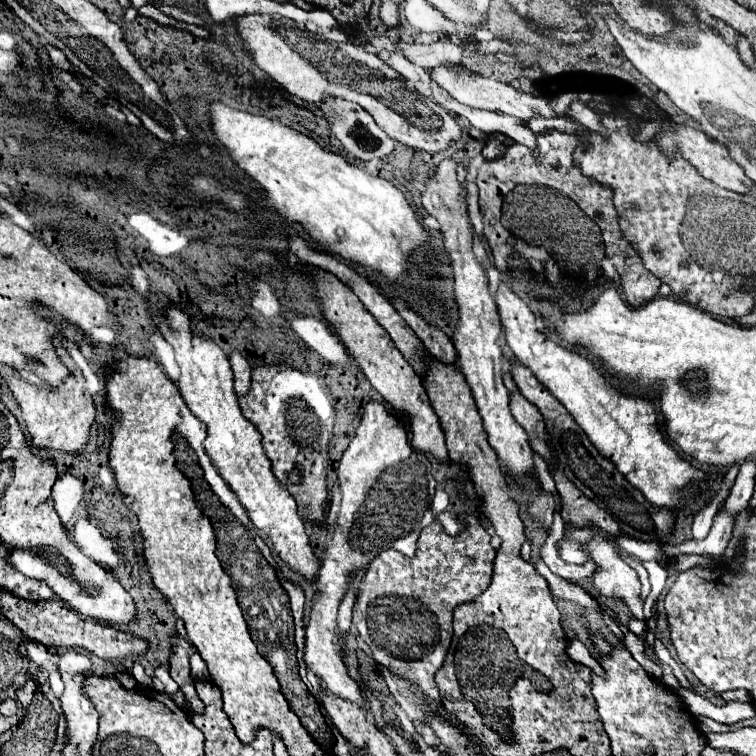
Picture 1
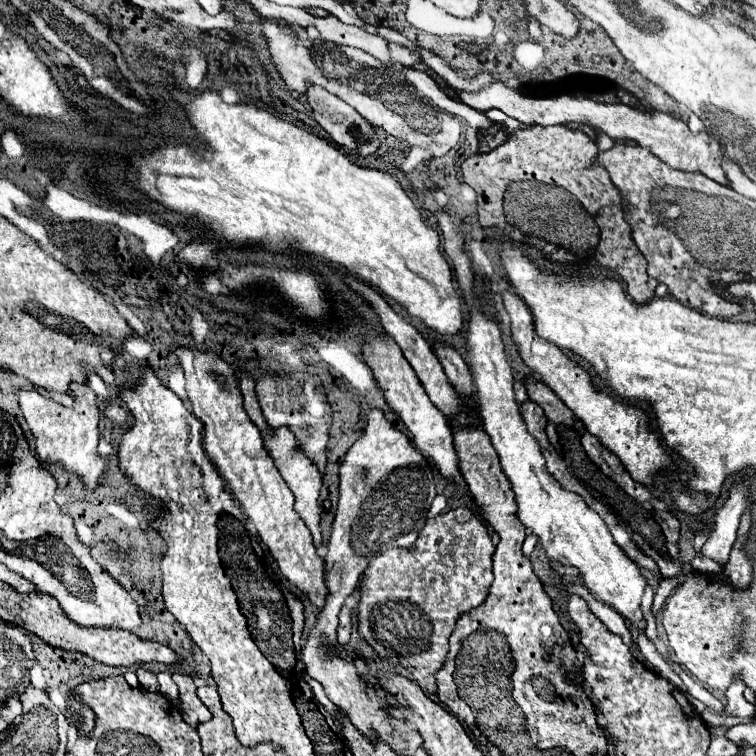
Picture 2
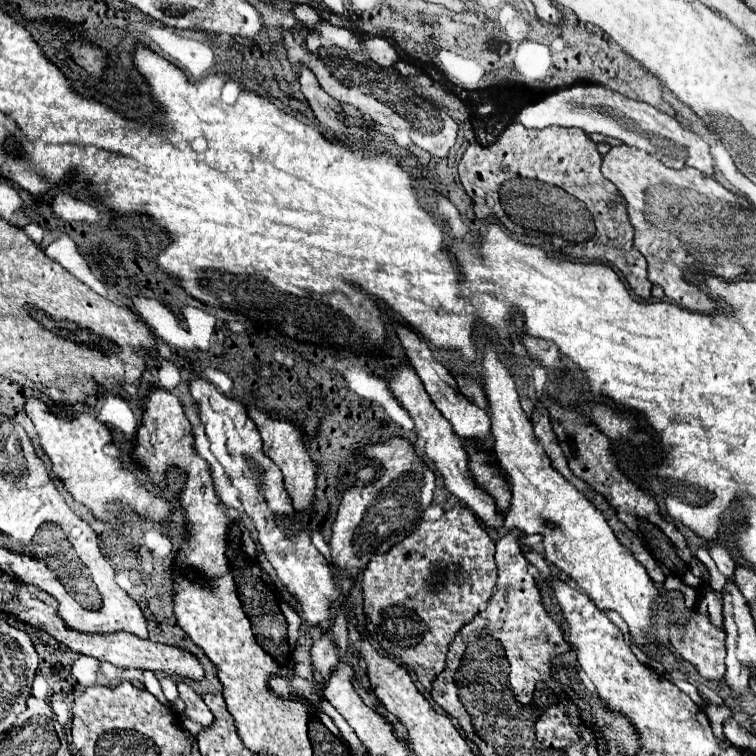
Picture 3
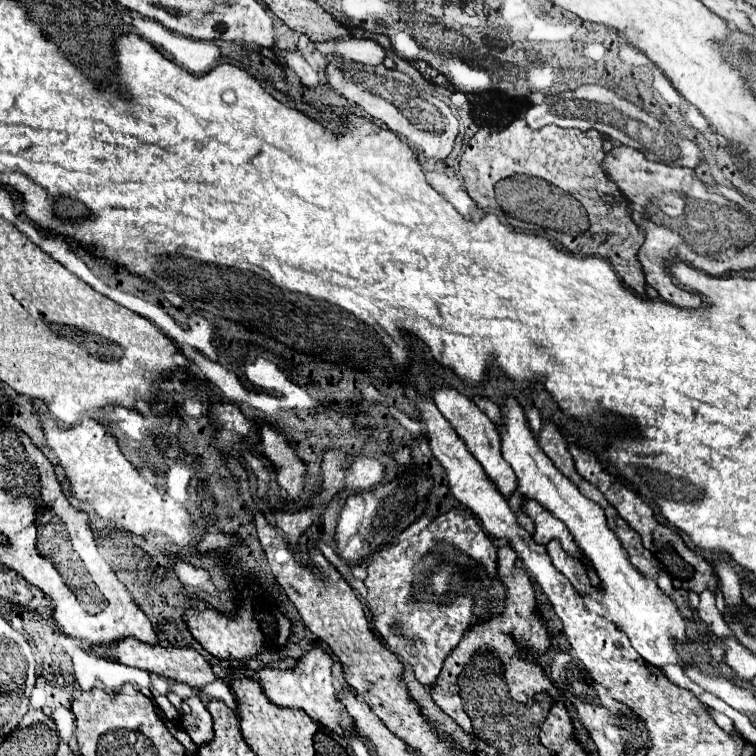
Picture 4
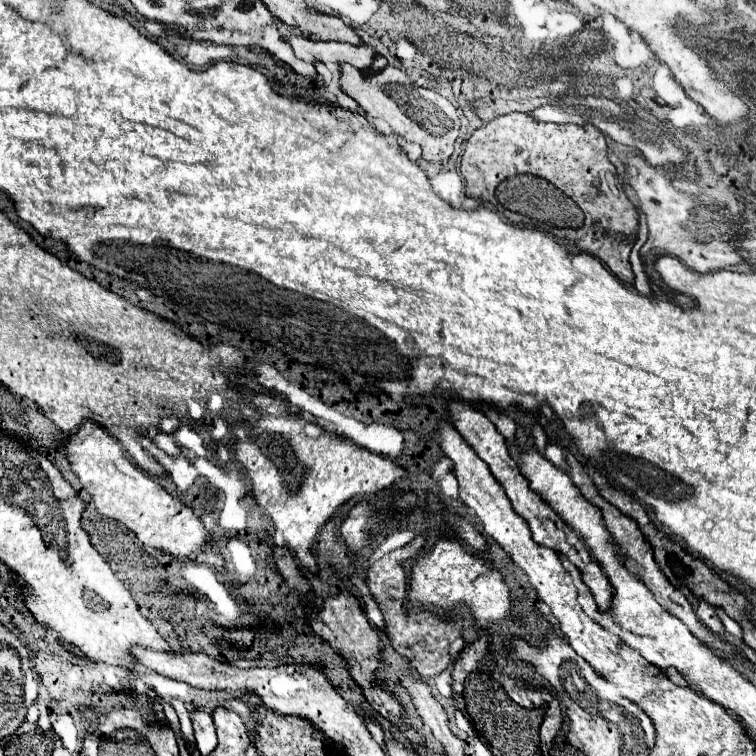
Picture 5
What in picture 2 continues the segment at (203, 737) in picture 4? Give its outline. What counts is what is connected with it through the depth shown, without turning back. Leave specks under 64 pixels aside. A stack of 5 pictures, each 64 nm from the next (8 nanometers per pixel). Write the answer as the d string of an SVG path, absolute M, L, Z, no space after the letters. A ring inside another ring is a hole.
M172 674L174 682L180 688L180 710L184 720L190 726L198 726L198 722L206 722L210 718L210 710L202 704L202 700L196 696L196 684L188 674Z

